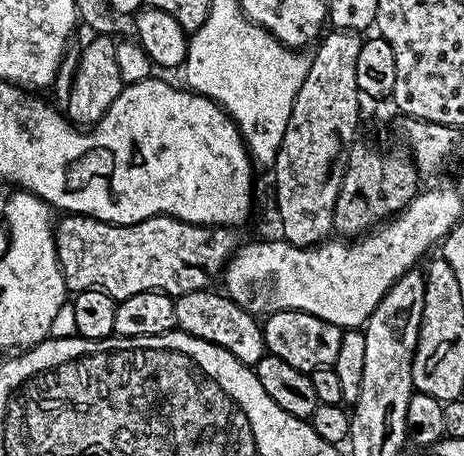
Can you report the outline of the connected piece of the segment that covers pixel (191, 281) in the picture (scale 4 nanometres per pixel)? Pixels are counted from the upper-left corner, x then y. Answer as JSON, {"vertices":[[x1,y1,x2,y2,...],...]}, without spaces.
{"vertices":[[67,214,58,219,55,228,55,247,59,253,59,266,63,270,63,279,68,291,78,292,80,290,103,290,107,295,116,300,122,300,129,296,137,296,137,292,149,292,159,290,163,294,178,296,190,290,205,290,212,285,211,281,218,279,227,264,227,259,235,253,237,241,235,242,234,229,226,226,194,226,191,222,183,222,180,218,168,218,160,216,157,218,146,218,140,222,134,222,131,226,115,226,112,222,102,222,96,218,88,218,85,214]]}

